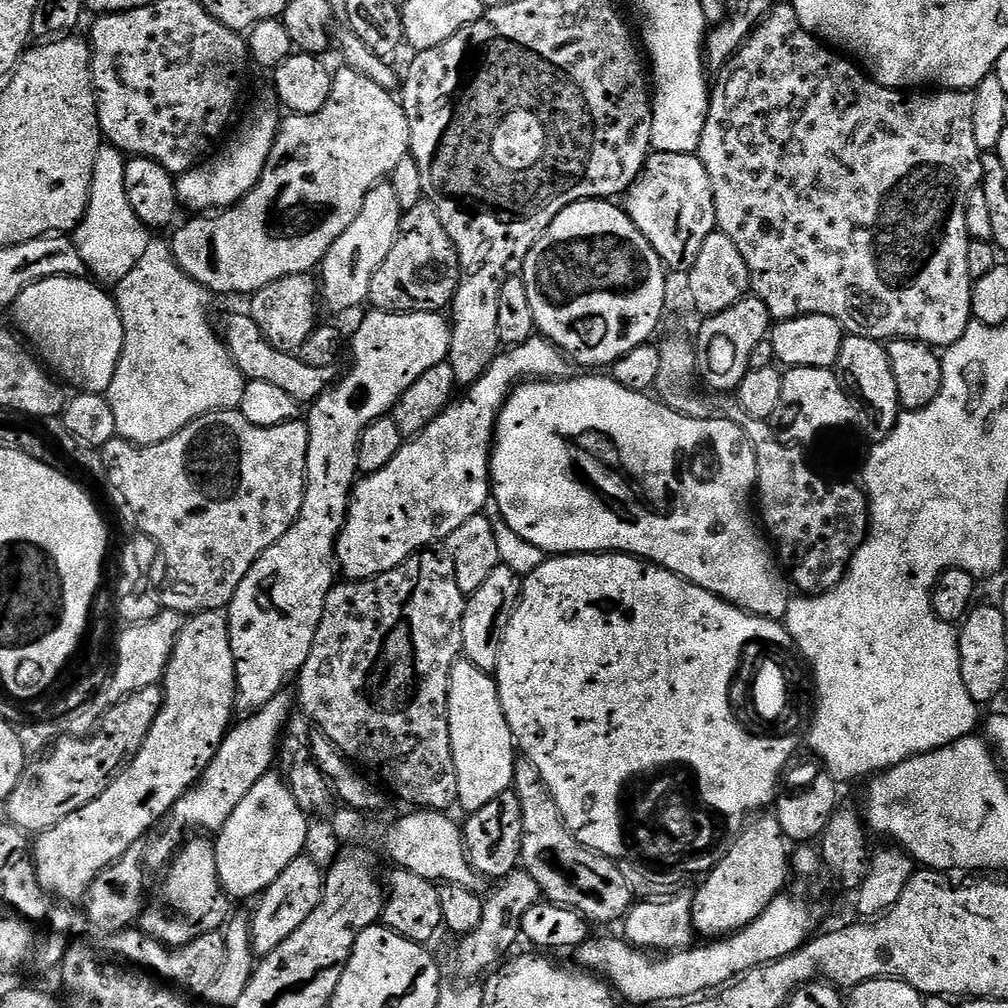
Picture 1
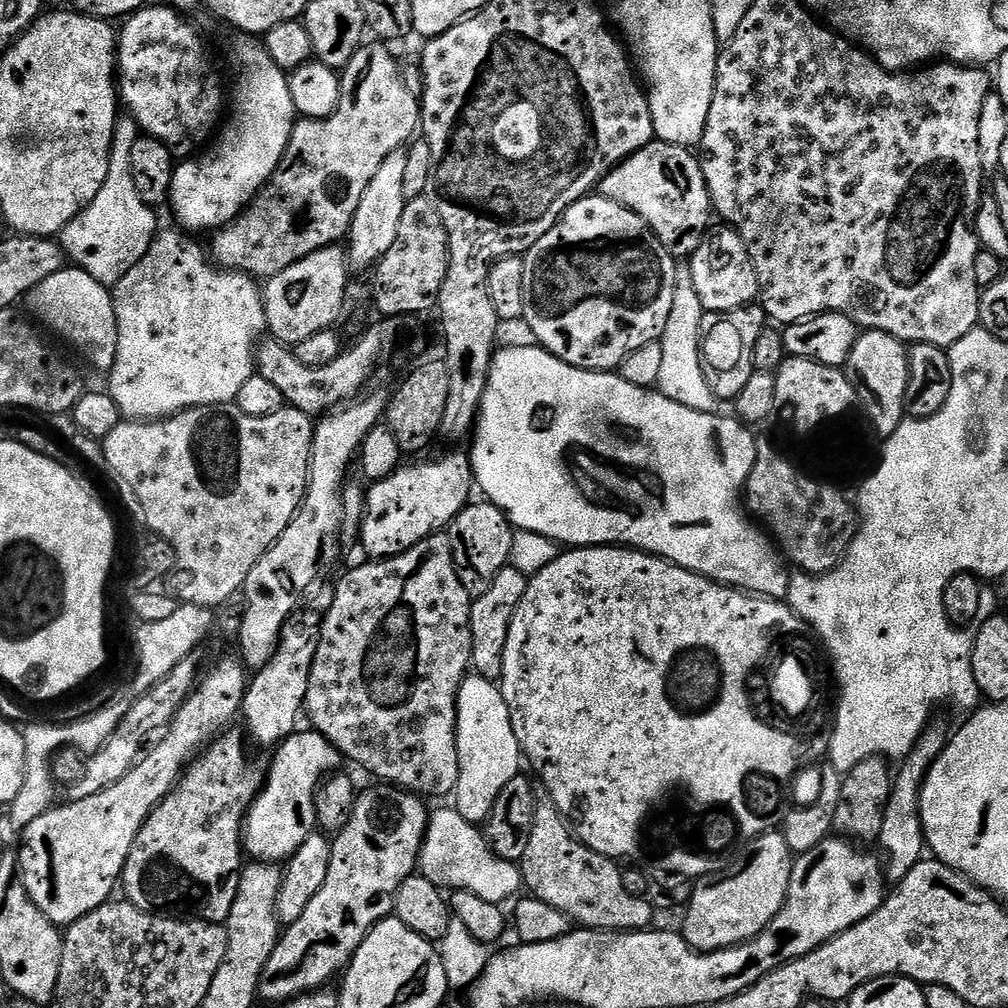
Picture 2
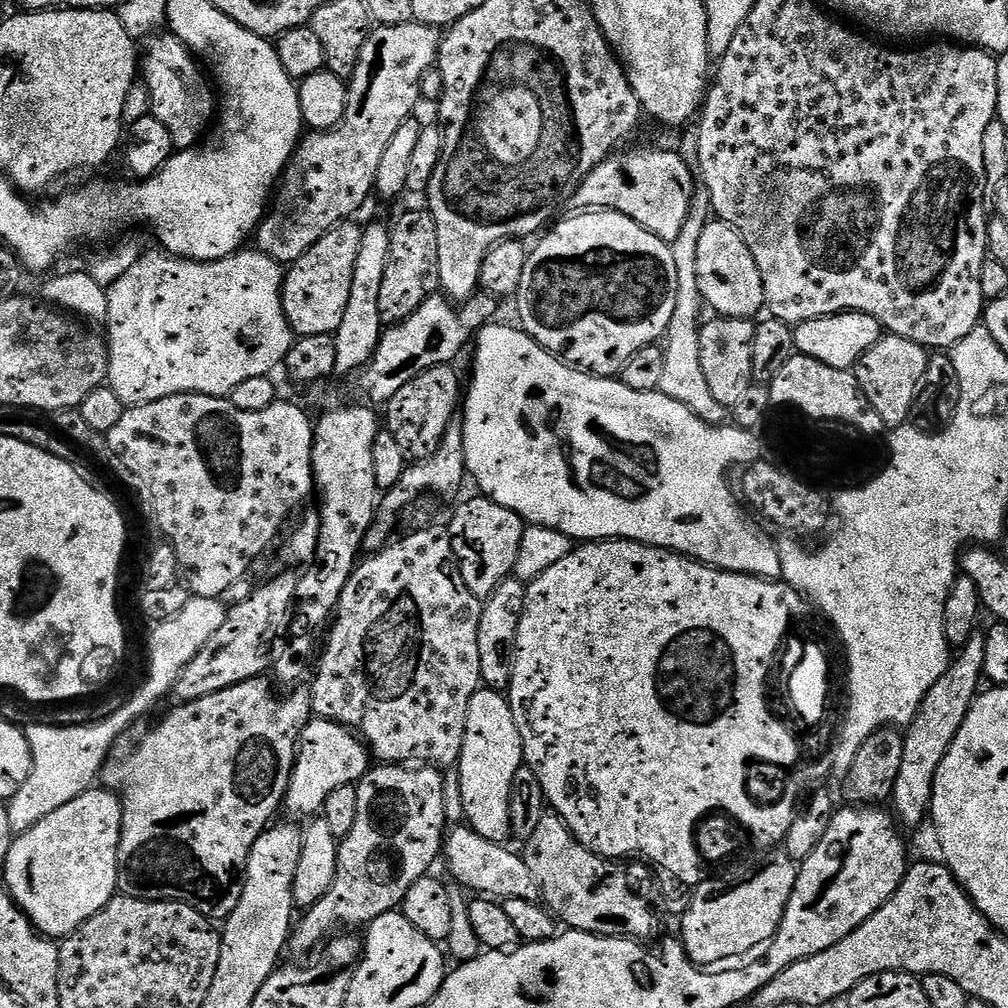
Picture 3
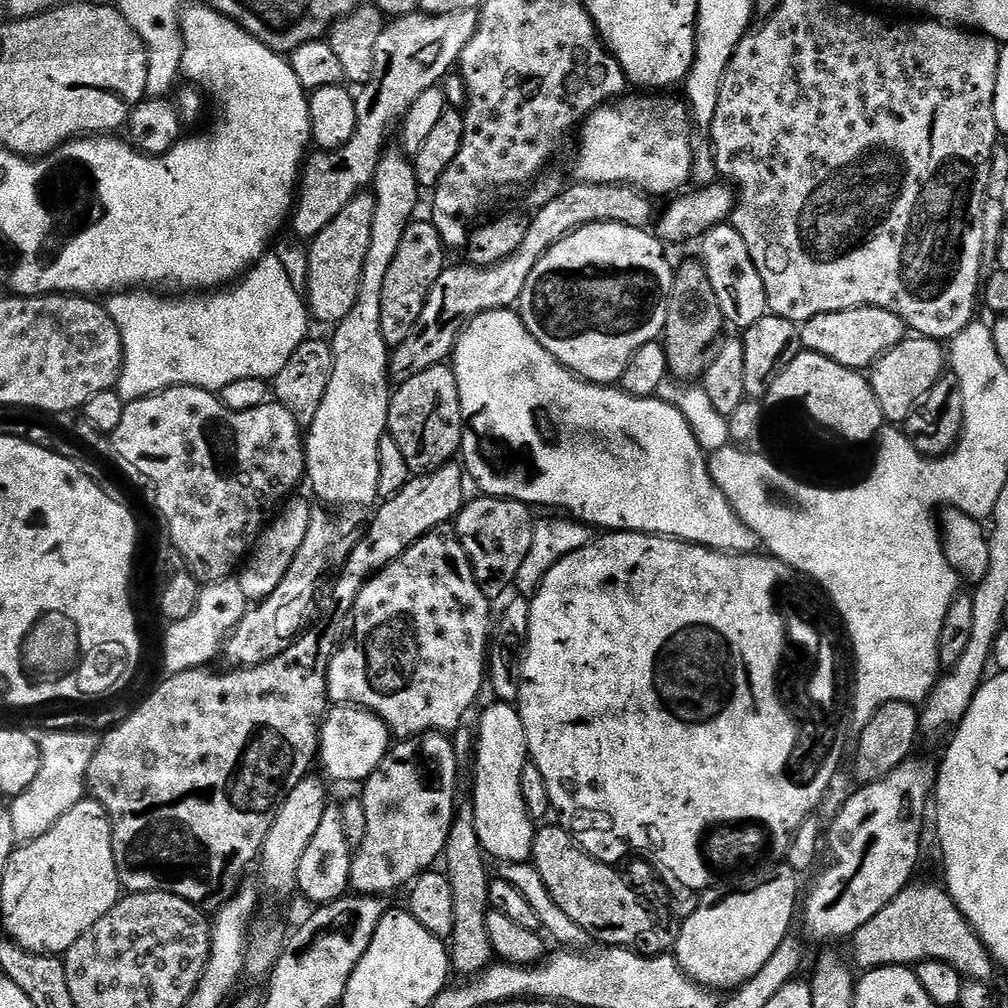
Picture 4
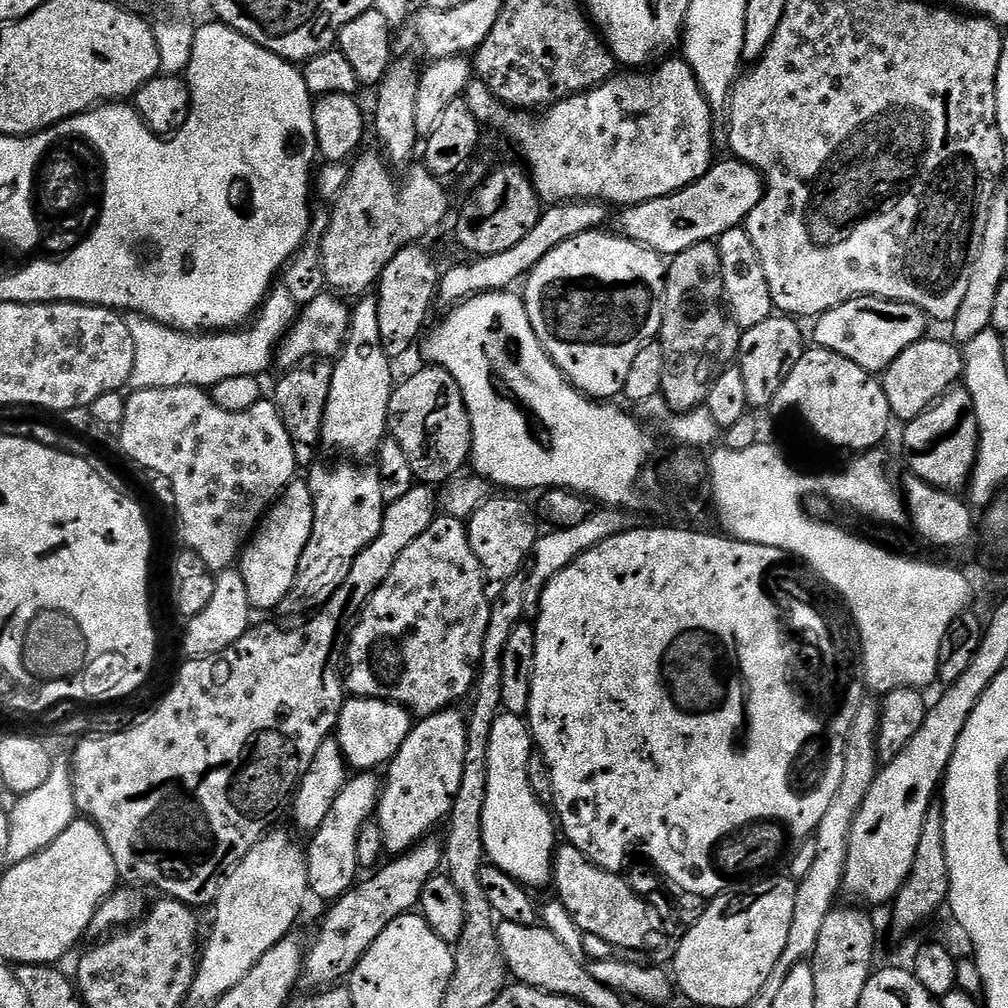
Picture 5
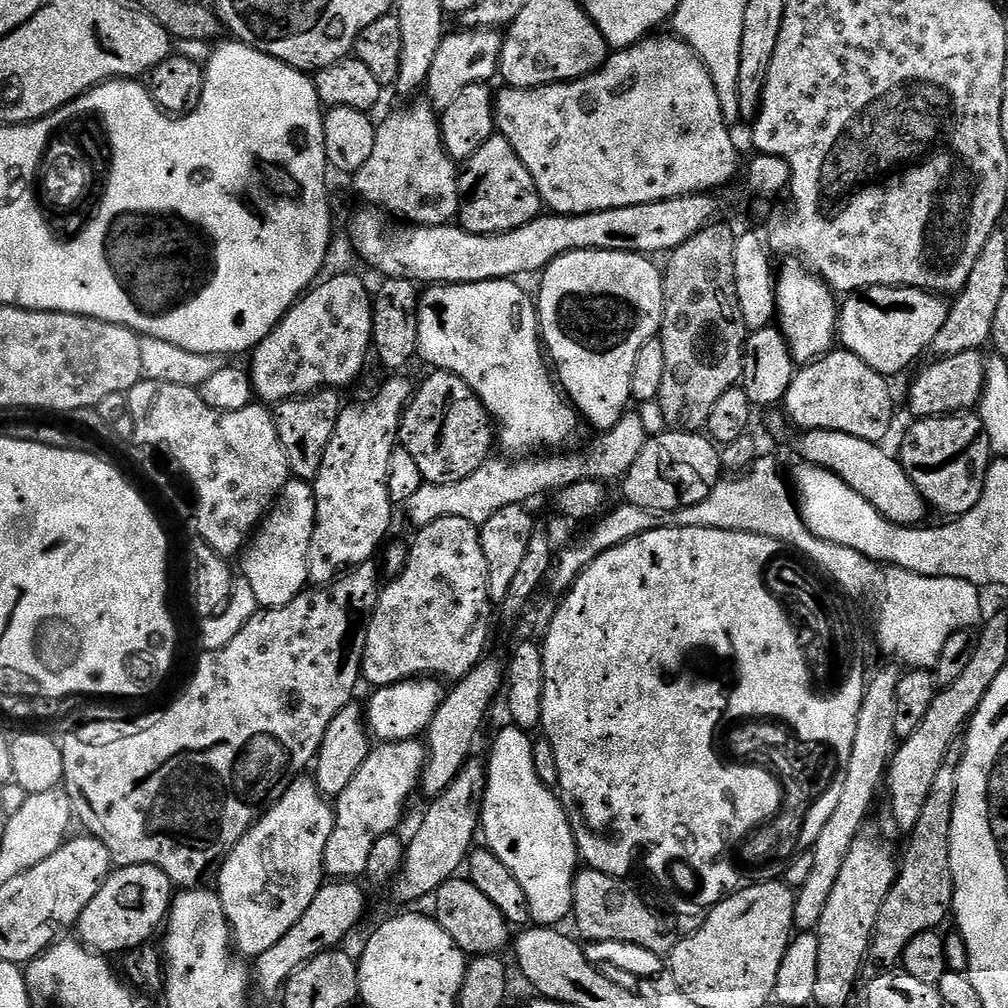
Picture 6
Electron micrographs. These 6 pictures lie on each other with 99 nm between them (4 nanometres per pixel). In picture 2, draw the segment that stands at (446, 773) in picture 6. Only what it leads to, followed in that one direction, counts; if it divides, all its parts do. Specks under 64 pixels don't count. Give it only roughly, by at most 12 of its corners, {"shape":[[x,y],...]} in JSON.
{"shape":[[368,788],[260,979],[323,989],[417,871],[430,808]]}

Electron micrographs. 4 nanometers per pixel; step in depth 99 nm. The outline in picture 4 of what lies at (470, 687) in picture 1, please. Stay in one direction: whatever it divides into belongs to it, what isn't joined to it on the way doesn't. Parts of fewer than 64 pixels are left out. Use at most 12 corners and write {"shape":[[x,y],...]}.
{"shape":[[492,702],[476,736],[472,805],[493,861],[531,861],[519,711]]}

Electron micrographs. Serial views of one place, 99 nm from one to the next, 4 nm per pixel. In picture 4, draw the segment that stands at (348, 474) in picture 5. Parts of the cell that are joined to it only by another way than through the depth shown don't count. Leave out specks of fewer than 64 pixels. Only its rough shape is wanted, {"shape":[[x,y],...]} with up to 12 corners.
{"shape":[[313,507],[286,576],[249,607],[222,656],[232,668],[278,658],[305,631],[324,575],[350,552]]}

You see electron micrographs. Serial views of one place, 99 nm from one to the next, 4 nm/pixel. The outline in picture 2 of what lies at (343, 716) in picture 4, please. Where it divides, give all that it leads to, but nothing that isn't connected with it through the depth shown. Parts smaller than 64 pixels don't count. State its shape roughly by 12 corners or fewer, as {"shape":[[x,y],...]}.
{"shape":[[321,732],[275,749],[248,812],[253,861],[287,861],[317,831],[318,785],[339,769]]}

